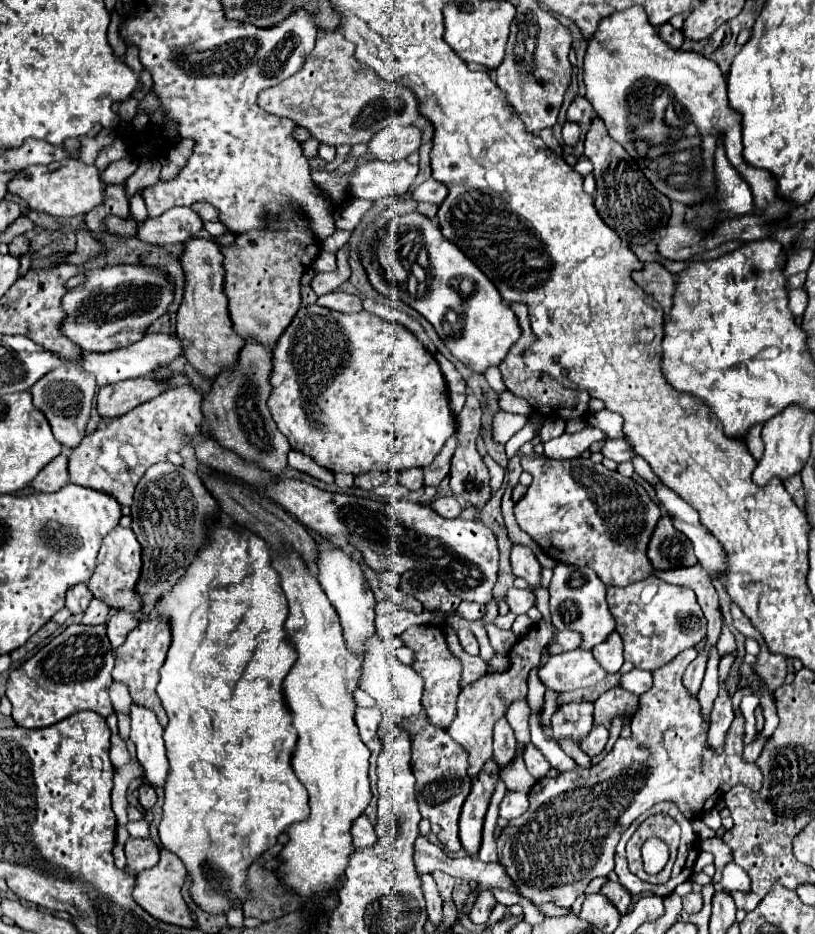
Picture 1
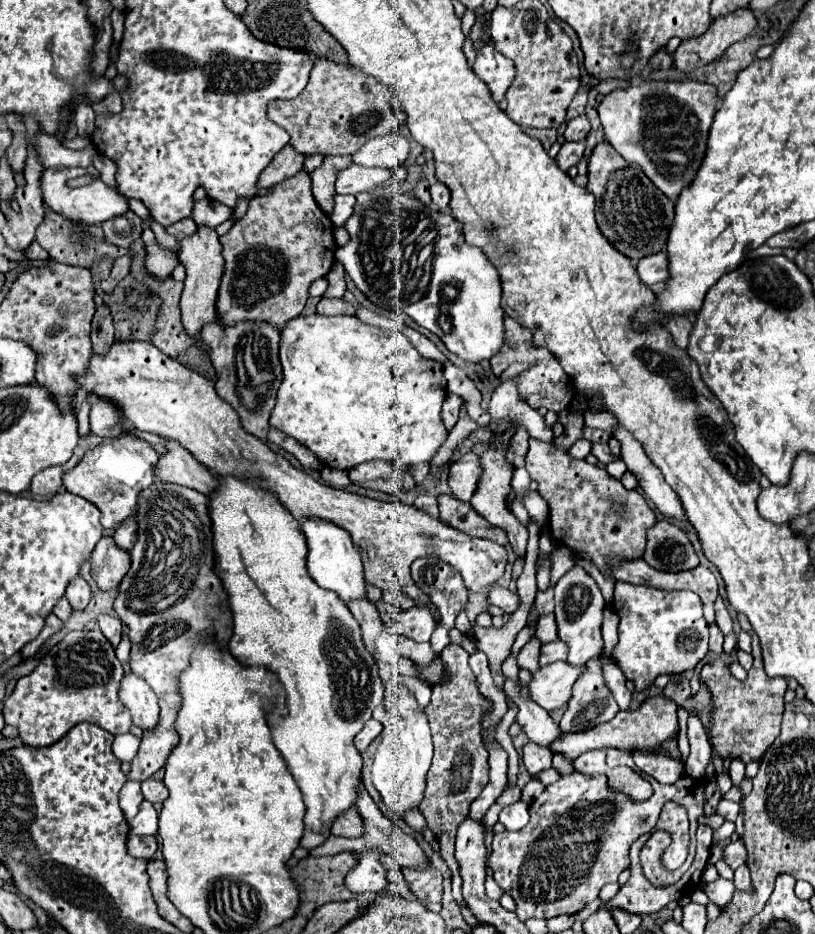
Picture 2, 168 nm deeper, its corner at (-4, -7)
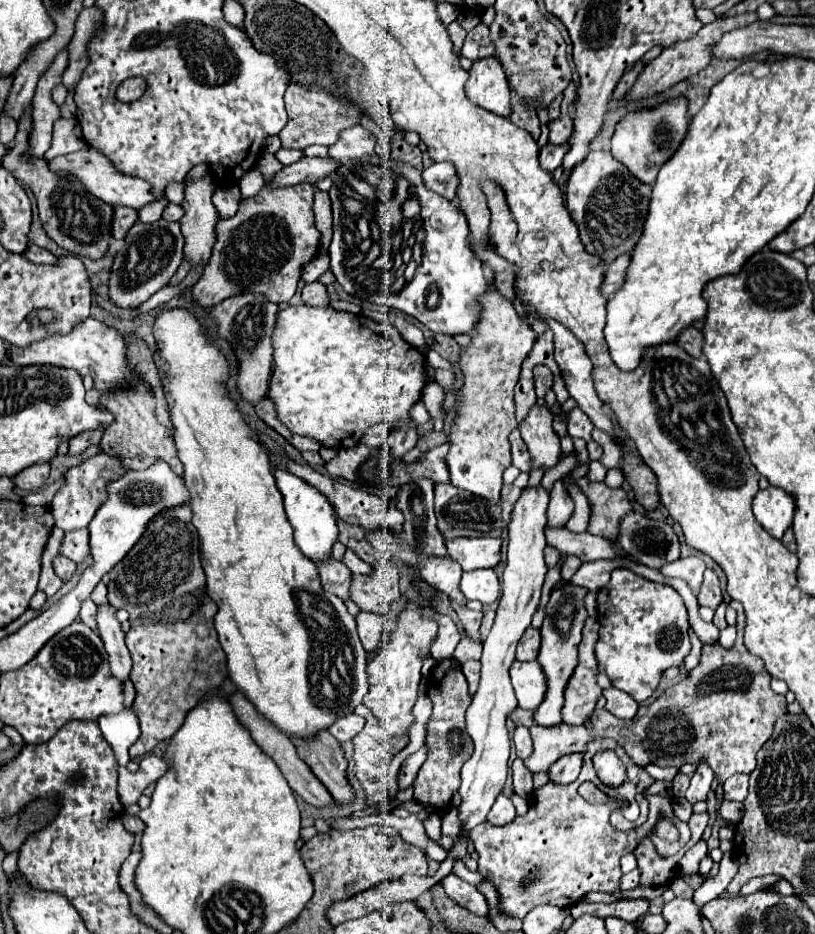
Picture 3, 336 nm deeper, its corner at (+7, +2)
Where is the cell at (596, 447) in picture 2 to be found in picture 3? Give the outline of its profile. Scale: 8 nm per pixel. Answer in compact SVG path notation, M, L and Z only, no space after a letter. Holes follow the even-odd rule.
M575 407L573 411L567 413L567 425L569 425L569 435L571 437L581 437L587 443L591 441L593 423L591 423L591 419L579 407Z

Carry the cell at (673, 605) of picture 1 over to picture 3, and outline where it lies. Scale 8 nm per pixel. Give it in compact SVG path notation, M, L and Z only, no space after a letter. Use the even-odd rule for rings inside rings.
M615 569L611 571L611 581L597 591L597 611L601 625L599 641L595 647L599 671L613 681L613 687L629 693L635 701L645 701L647 697L651 697L661 679L661 673L667 667L681 665L691 651L689 613L681 595L671 585L649 581L629 569Z

